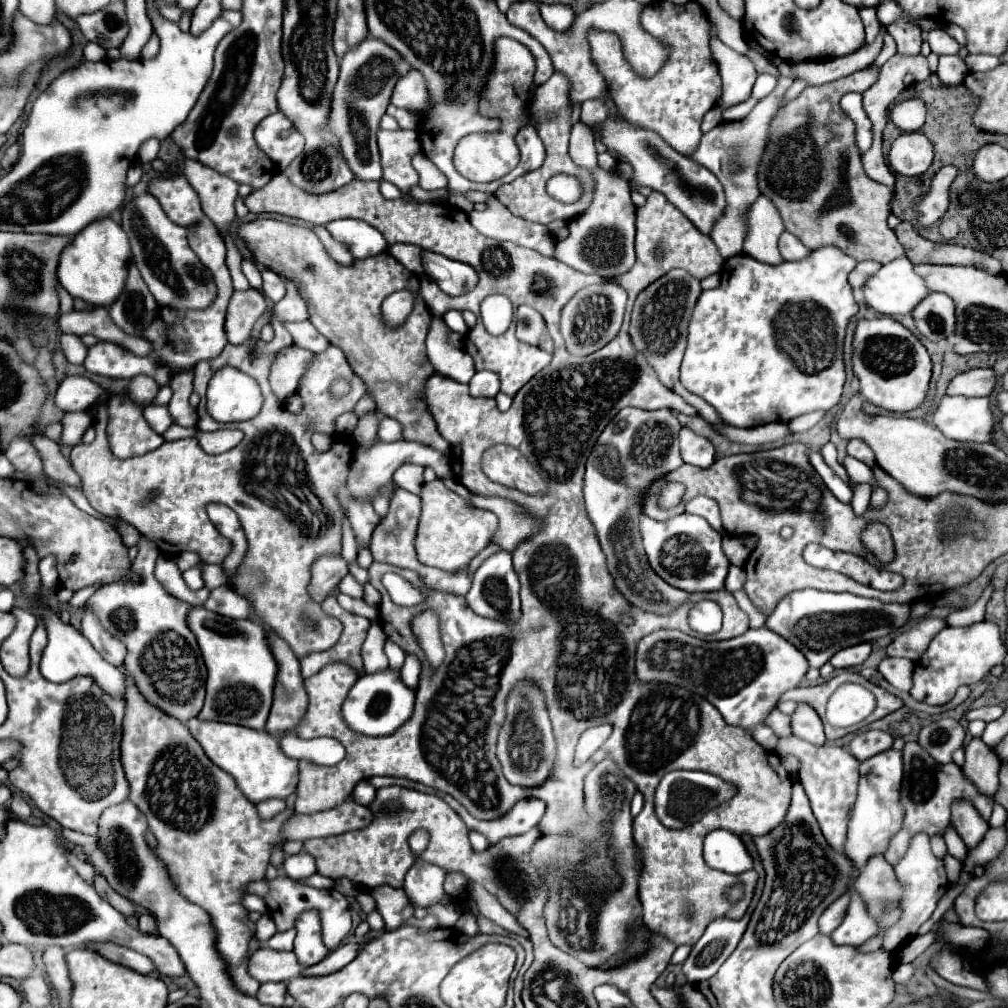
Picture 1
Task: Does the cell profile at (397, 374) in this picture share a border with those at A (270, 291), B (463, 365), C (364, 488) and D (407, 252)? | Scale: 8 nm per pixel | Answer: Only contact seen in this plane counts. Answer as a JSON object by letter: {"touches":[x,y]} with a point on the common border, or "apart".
{"A":{"touches":[274,272]},"B":{"touches":[426,348]},"C":{"touches":[426,444]},"D":{"touches":[402,264]}}

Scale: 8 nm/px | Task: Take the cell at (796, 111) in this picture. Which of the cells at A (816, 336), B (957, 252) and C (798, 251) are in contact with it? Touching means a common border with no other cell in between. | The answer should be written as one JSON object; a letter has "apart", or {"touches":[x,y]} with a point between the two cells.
{"A":{"touches":[839,248]},"B":{"touches":[900,242]},"C":{"touches":[798,239]}}

